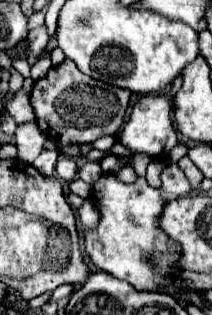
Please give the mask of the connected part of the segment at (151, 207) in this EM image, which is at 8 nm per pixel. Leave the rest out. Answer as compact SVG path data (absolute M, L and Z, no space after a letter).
M104 173L94 183L92 197L100 203L102 215L96 231L84 231L86 253L90 255L92 263L102 271L132 283L138 291L160 293L168 285L176 285L180 291L186 291L186 287L172 283L170 279L170 273L178 271L178 243L170 241L170 237L166 237L158 225L158 215L164 205L160 191L152 189L144 177L138 177L138 181L132 185L124 185L114 175Z

